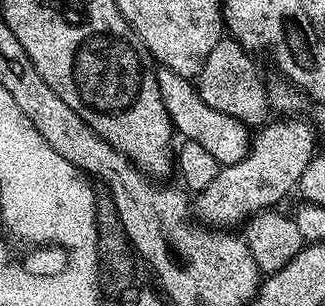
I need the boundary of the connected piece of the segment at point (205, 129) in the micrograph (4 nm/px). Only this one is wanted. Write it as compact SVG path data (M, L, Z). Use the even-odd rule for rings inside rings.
M157 67L159 95L163 97L163 105L167 105L167 113L173 122L174 132L182 140L199 141L203 149L208 149L220 163L237 163L249 151L251 142L250 128L244 127L235 117L227 117L227 113L219 113L219 109L211 109L203 97L199 97L194 80L179 77L166 67Z

